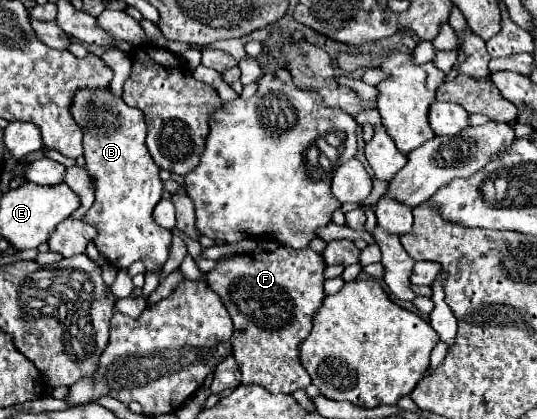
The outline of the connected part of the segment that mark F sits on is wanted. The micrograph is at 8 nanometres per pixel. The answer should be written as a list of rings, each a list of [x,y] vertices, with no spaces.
[[[279,246],[273,252],[233,254],[229,258],[221,258],[217,266],[207,272],[209,288],[219,294],[233,320],[233,356],[237,360],[243,384],[263,386],[271,394],[293,394],[295,390],[311,384],[309,374],[299,364],[297,346],[309,334],[313,314],[317,312],[317,308],[321,308],[321,302],[325,298],[323,270],[325,266],[321,266],[321,254],[317,254],[315,250],[293,250]]]

